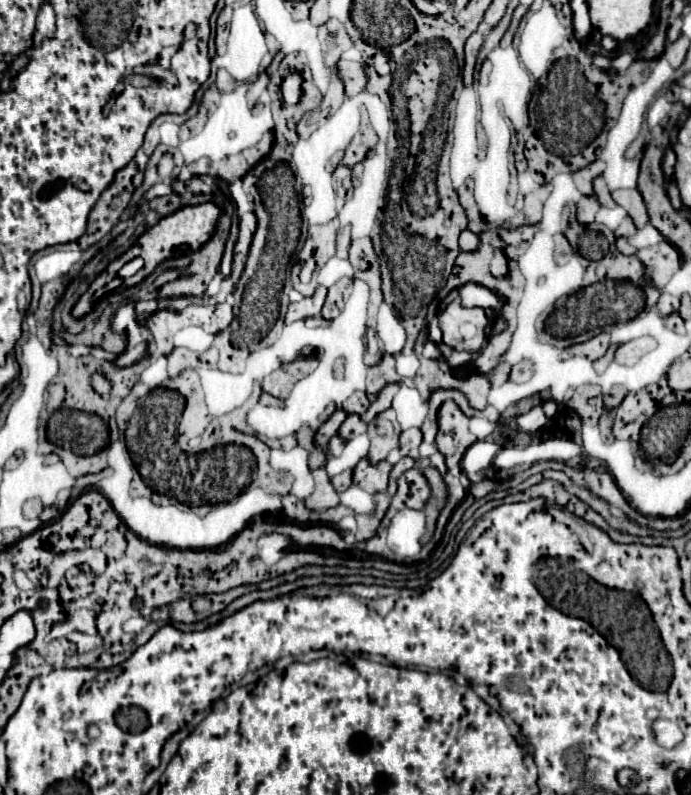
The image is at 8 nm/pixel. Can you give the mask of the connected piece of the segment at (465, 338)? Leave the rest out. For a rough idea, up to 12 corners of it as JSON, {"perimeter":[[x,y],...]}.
{"perimeter":[[451,301],[439,317],[443,343],[479,351],[489,317]]}

